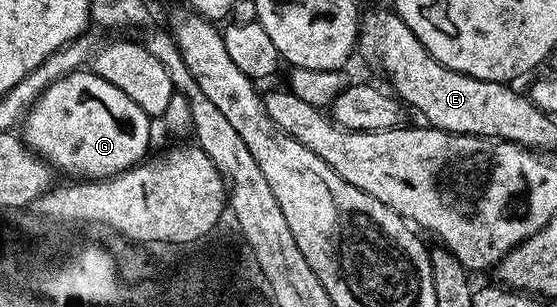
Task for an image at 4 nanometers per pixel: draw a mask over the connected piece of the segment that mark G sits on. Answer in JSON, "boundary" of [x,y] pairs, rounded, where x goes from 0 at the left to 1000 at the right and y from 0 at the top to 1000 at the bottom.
{"boundary":[[[145,225],[97,264],[72,306],[41,394],[39,450],[63,505],[102,560],[117,557],[144,590],[171,590],[215,570],[268,502],[273,401],[219,290],[183,264],[163,225]]]}

